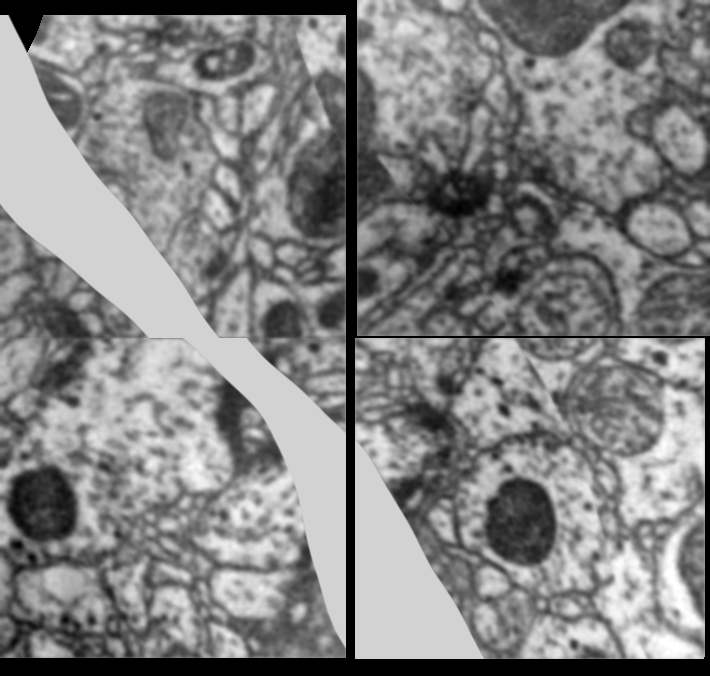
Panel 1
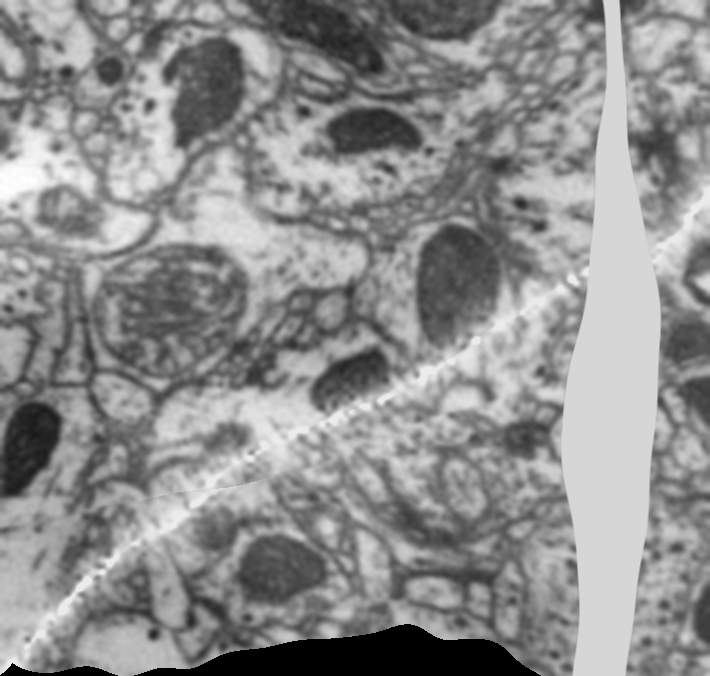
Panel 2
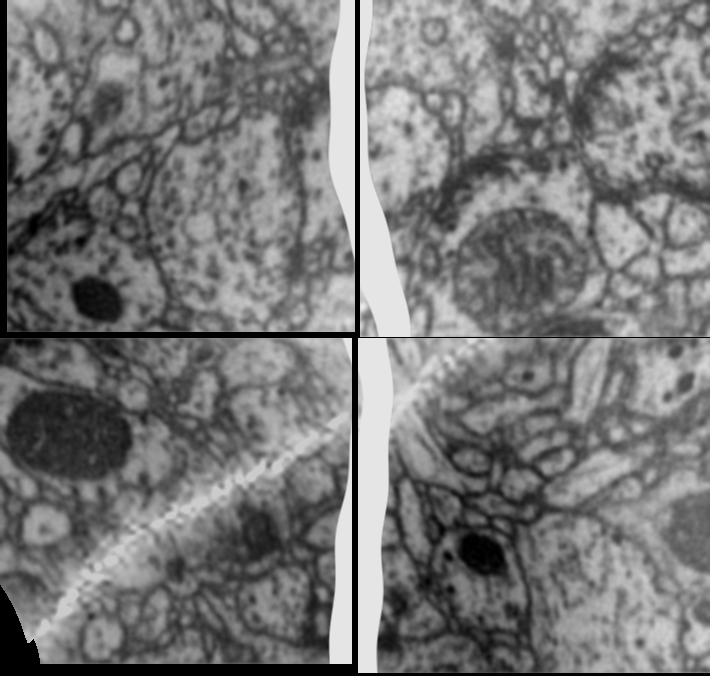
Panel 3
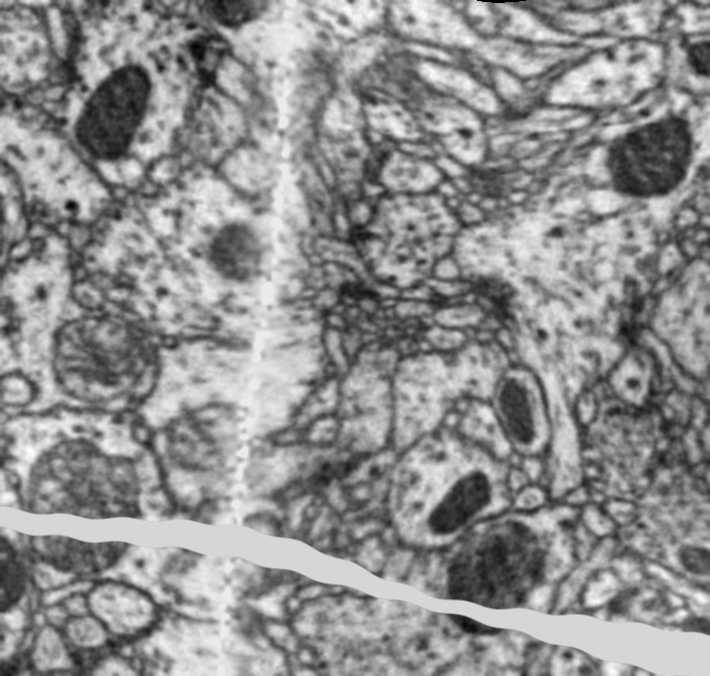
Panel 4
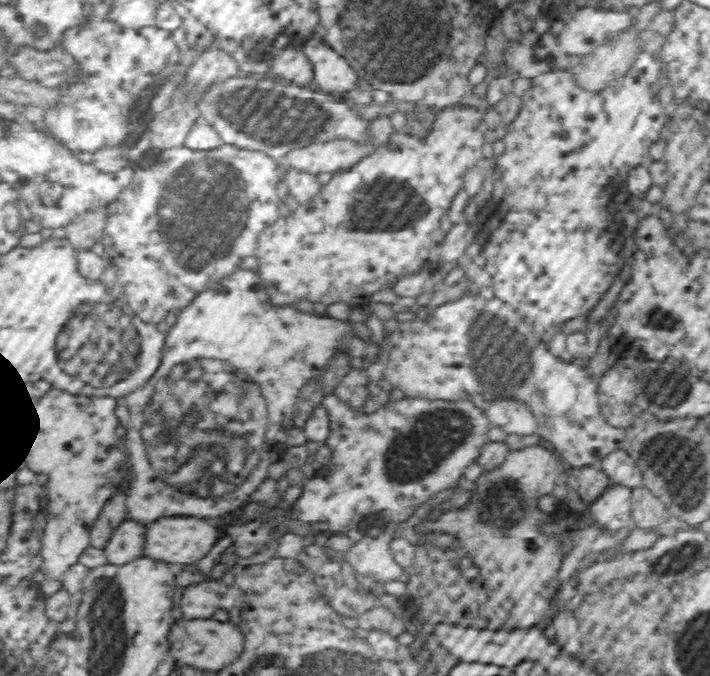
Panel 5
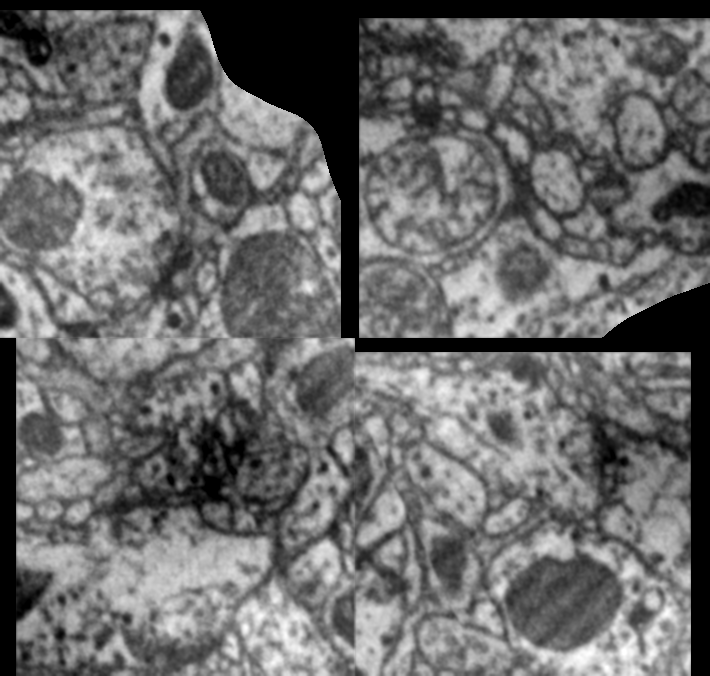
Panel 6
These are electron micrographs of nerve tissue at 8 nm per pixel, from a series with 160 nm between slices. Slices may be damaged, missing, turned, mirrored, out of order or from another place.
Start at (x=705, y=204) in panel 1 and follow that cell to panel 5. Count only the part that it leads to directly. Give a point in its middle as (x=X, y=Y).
(x=128, y=543)

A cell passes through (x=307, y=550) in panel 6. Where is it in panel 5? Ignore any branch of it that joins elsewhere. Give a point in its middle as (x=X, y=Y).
(x=515, y=418)

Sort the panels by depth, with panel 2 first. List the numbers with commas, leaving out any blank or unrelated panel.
2, 5, 6, 1, 4, 3

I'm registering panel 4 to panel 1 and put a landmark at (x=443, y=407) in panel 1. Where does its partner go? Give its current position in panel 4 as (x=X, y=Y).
(x=345, y=318)

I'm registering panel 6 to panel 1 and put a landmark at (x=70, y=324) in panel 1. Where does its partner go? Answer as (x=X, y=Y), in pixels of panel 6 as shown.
(x=197, y=454)

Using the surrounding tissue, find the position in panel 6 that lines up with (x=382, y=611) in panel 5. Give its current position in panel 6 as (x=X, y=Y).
(x=171, y=292)

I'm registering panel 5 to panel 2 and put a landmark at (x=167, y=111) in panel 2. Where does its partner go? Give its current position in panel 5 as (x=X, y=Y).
(x=168, y=237)

